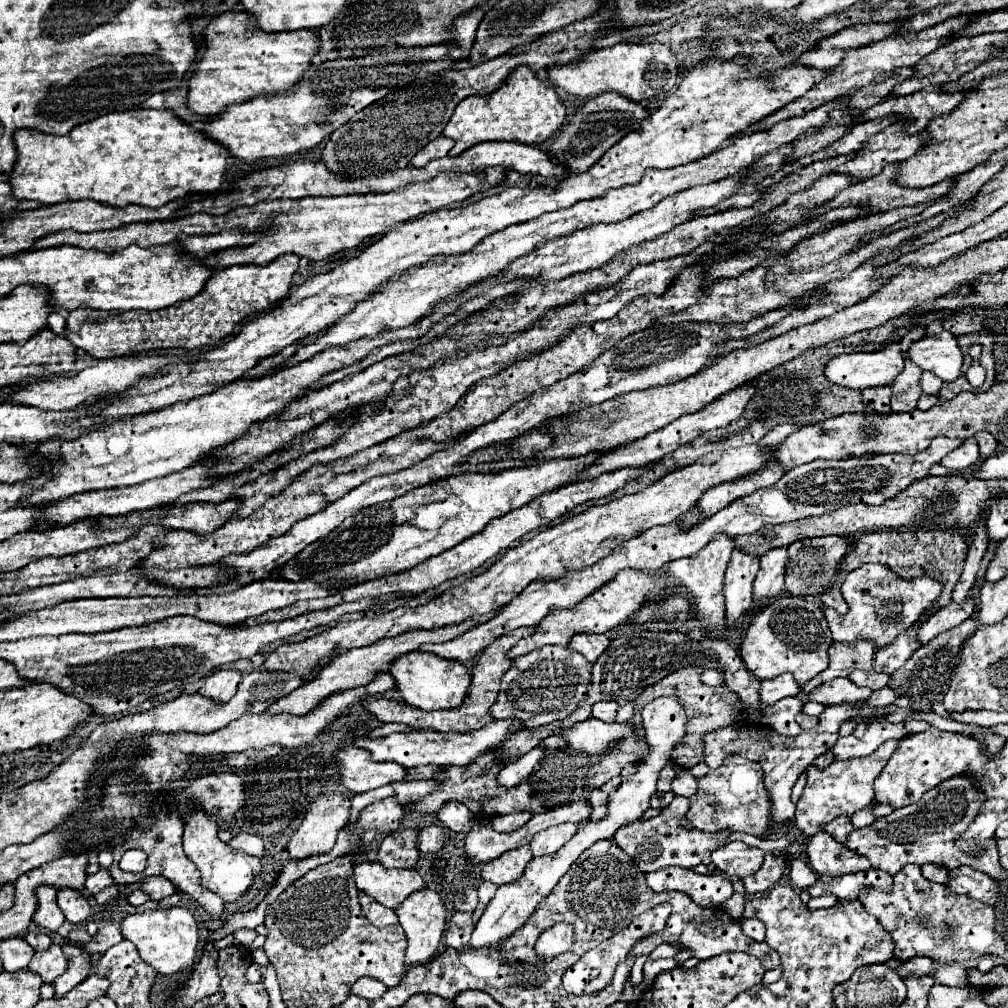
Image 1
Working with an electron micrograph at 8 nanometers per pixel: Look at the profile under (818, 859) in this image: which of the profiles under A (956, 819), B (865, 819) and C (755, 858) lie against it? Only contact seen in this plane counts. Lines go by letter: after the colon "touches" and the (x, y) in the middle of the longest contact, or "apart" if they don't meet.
A: touches (858, 854)
B: apart
C: apart

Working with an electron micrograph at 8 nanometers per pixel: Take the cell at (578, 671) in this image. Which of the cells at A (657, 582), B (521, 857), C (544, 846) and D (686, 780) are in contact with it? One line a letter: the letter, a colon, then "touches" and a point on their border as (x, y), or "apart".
A: touches (541, 646)
B: apart
C: apart
D: apart

